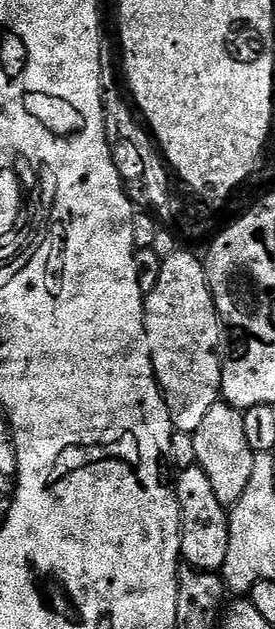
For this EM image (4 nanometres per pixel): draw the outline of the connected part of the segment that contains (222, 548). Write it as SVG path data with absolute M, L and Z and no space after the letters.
M192 467L176 476L177 500L181 510L181 558L198 571L220 572L227 561L229 511L215 497L215 489L201 467Z

